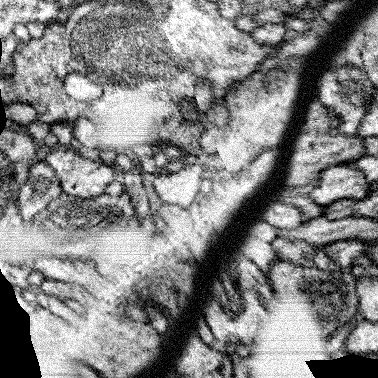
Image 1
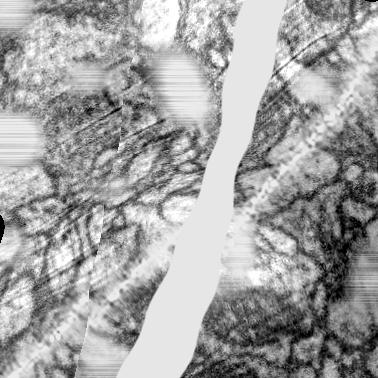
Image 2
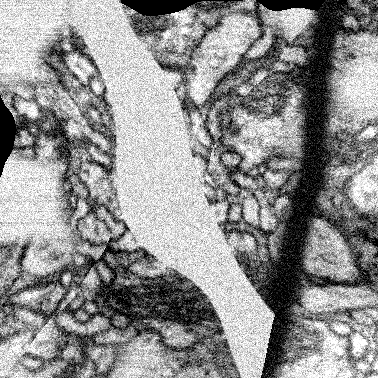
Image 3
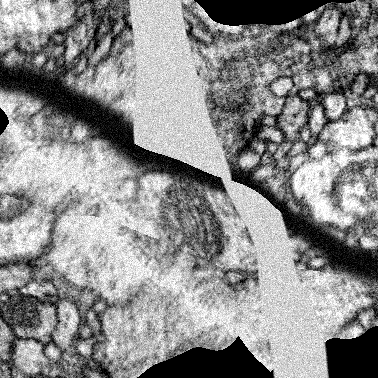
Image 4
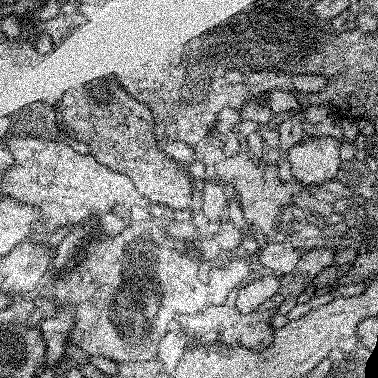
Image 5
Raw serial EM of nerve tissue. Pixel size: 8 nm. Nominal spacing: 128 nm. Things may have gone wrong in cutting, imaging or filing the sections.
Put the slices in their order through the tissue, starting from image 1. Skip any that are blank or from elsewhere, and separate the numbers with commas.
1, 5, 4, 3, 2

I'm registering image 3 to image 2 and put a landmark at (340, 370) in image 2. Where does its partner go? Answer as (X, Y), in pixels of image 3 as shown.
(106, 337)

